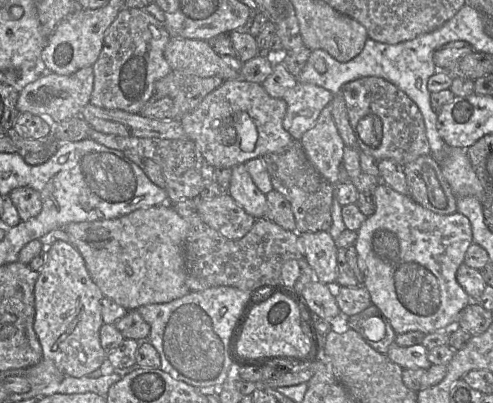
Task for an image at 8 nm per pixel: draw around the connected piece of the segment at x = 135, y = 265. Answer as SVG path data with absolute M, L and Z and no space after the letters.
M166 204L142 208L120 218L70 223L63 228L70 243L82 255L93 282L103 295L128 311L149 304L164 304L190 293L186 285L185 241L188 233L186 221Z

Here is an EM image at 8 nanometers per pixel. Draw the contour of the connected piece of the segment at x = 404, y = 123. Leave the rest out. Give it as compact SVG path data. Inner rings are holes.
M363 77L346 83L341 93L359 151L374 157L376 161L391 159L402 166L413 162L420 156L431 154L422 113L416 103L393 83L380 77Z

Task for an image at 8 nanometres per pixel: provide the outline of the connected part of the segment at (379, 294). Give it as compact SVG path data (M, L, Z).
M380 182L373 190L375 211L365 218L357 230L354 243L363 261L363 286L370 294L371 302L389 321L396 334L420 331L428 334L448 331L453 327L457 314L470 302L470 296L456 280L458 267L464 262L467 248L472 244L470 221L459 212L440 215Z

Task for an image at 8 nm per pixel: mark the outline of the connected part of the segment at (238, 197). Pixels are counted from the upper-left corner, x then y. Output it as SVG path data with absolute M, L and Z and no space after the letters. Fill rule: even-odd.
M238 164L232 168L227 192L237 204L255 219L266 217L266 195L256 187L244 164Z

